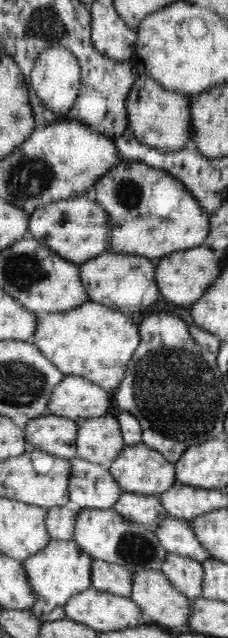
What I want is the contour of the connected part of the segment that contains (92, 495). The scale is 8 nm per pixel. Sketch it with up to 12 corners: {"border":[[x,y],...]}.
{"border":[[72,457],[70,505],[110,509],[122,494],[105,466]]}

